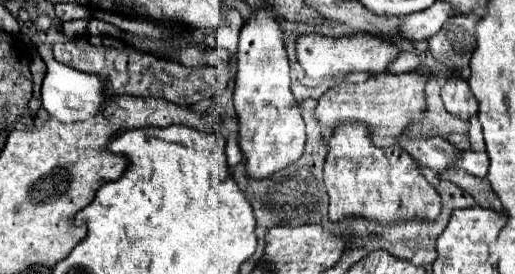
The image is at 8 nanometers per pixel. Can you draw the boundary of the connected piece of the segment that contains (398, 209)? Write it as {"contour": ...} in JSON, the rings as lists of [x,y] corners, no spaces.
{"contour":[[[343,120],[327,140],[323,182],[329,194],[329,218],[365,216],[381,224],[403,220],[433,222],[441,210],[441,198],[423,178],[419,164],[399,146],[379,148],[369,138],[369,126]]]}

